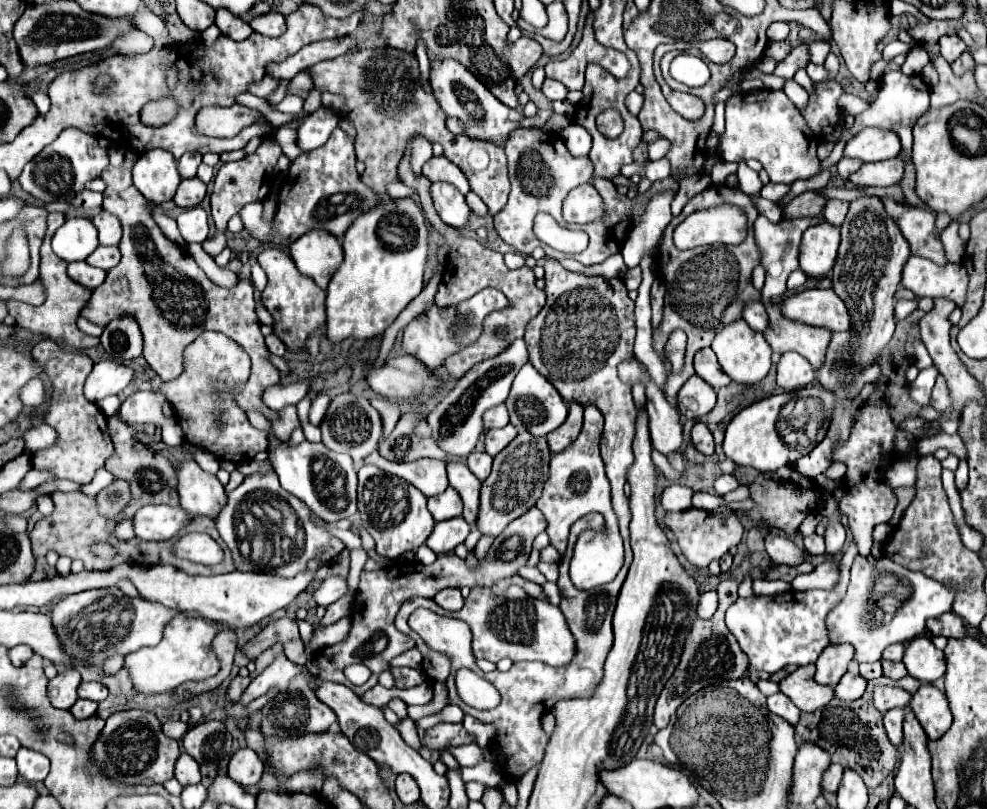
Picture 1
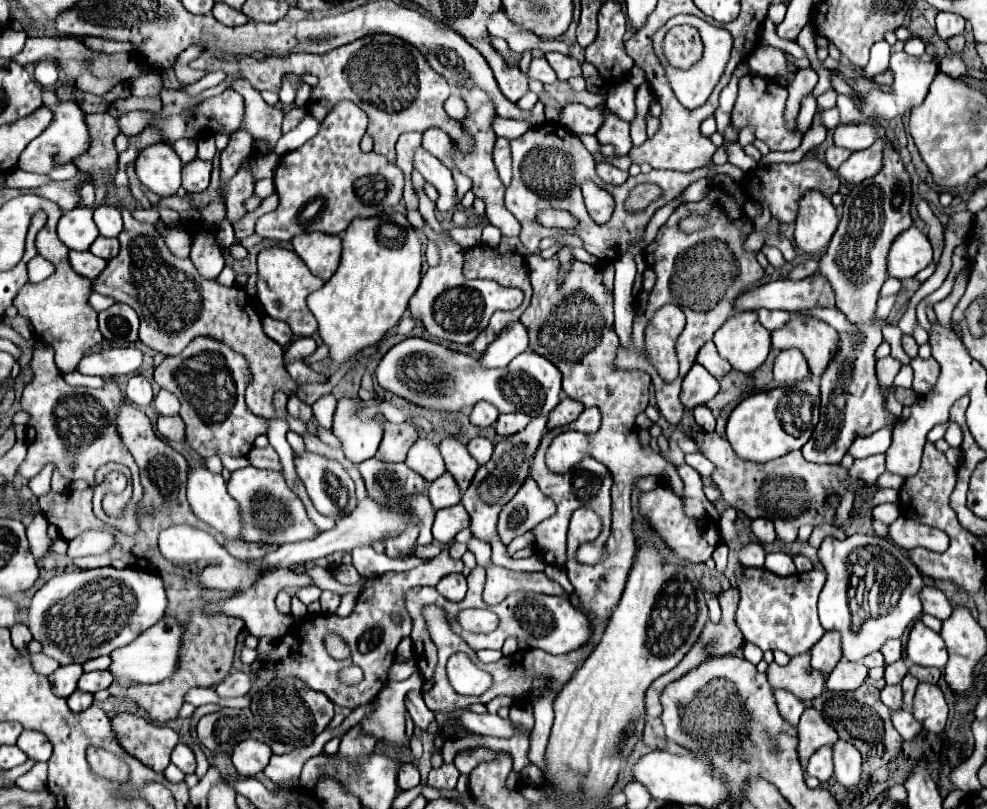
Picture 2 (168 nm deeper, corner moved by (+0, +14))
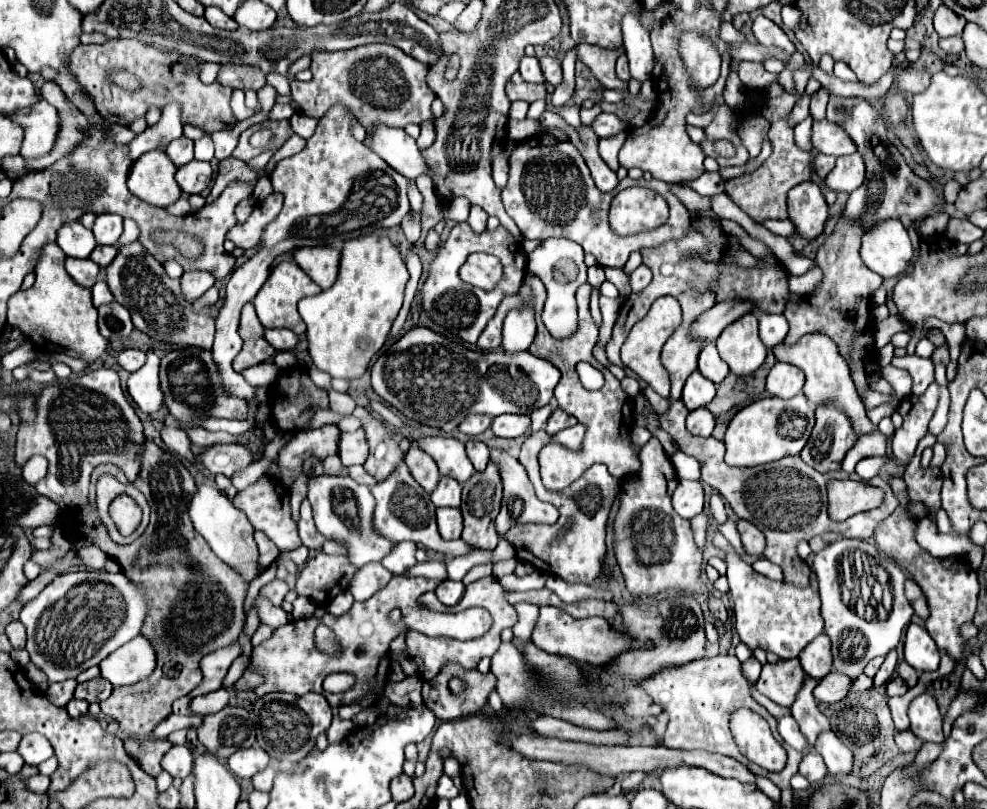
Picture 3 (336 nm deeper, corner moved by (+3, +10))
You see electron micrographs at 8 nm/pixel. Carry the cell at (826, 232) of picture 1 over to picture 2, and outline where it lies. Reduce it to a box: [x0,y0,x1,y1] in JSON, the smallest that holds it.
[794,191,838,255]

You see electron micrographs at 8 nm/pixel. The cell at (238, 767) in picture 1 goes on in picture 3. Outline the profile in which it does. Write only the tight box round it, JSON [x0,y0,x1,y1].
[229,747,269,779]

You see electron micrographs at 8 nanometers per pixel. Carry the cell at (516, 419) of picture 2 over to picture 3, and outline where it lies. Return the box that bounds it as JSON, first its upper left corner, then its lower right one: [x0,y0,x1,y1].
[493,415,531,437]

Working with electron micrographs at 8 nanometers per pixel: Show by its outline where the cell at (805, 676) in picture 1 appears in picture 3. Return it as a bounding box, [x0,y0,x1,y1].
[757,659,805,707]

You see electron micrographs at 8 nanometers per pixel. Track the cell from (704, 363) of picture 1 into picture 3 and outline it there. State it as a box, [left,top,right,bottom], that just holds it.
[699,343,729,383]

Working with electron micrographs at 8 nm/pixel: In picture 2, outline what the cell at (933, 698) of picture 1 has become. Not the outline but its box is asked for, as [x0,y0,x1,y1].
[912,683,948,735]

